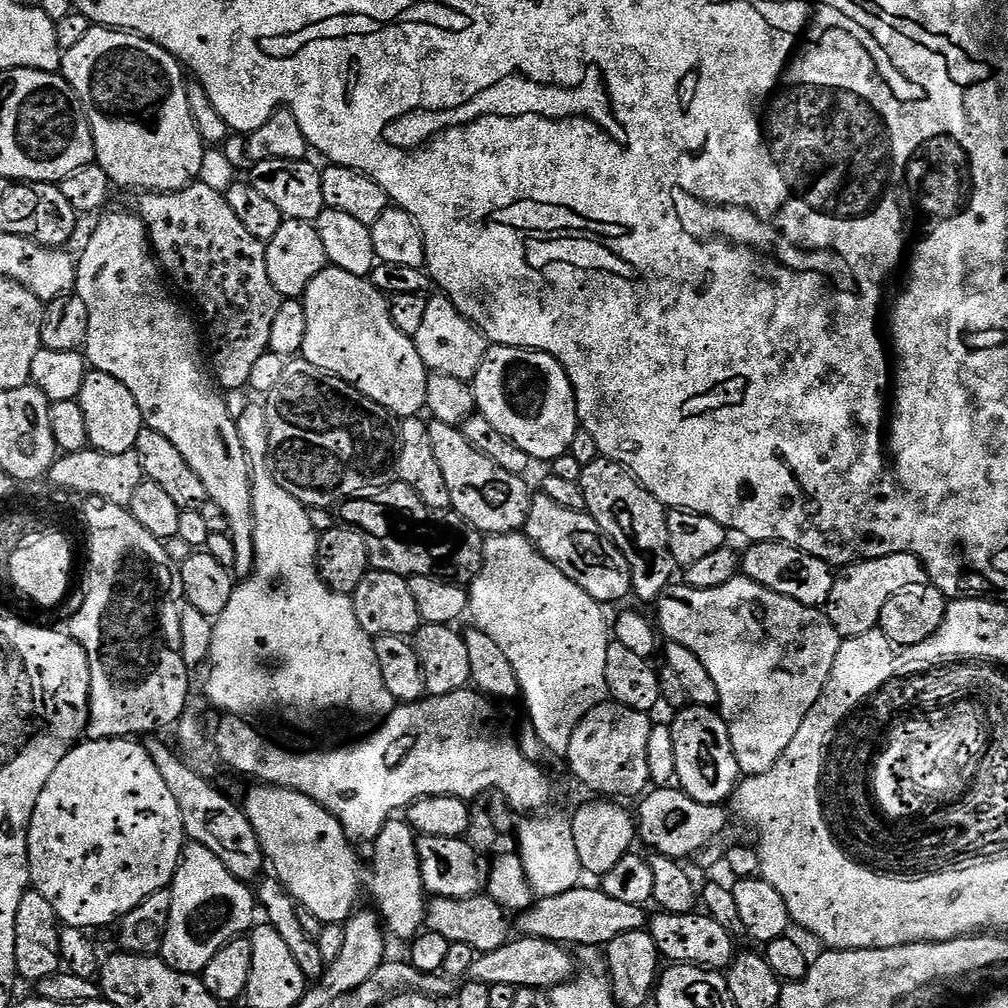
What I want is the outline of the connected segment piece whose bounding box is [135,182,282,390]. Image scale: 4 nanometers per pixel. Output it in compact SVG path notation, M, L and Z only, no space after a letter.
M193 182L177 192L144 192L141 197L135 211L148 231L150 245L163 275L169 281L172 279L212 323L212 333L209 336L207 333L206 340L212 343L210 368L219 387L247 389L254 362L269 351L270 326L274 326L274 314L278 314L278 306L282 303L282 297L276 293L266 274L265 241L254 238L254 234L249 234L246 226L238 222L225 193L205 184Z

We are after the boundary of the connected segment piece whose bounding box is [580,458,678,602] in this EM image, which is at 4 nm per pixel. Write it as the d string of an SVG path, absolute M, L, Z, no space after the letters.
M599 458L584 466L580 485L582 494L586 494L588 515L598 522L614 546L622 550L630 566L635 599L655 602L673 583L672 571L678 568L670 554L668 512L664 503L643 488L627 468L607 458Z

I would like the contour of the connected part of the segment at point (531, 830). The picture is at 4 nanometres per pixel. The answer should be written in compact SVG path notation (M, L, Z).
M540 814L528 818L518 833L518 855L526 866L526 878L537 897L562 894L581 883L582 869L571 823L560 816Z

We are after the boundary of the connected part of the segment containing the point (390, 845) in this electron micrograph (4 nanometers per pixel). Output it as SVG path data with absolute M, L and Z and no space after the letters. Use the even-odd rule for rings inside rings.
M393 818L384 823L380 836L374 842L376 853L372 856L372 896L376 899L375 911L380 913L381 921L389 933L400 940L411 941L421 931L426 920L426 893L420 873L420 856L417 854L418 837L412 827L400 818Z

